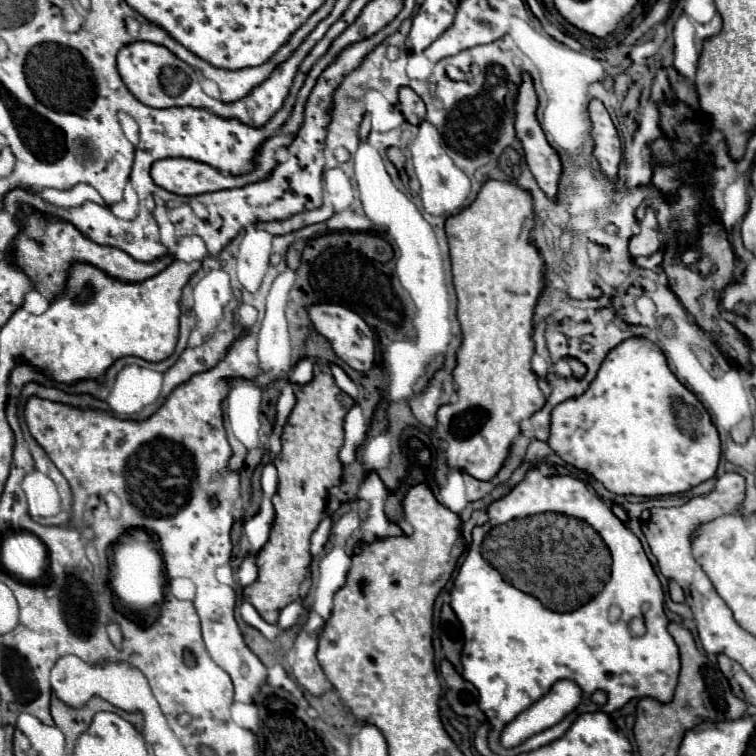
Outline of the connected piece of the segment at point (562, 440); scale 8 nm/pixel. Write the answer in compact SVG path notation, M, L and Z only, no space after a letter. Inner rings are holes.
M629 338L615 346L607 354L601 370L597 372L589 388L581 396L569 398L553 408L551 434L547 442L557 456L573 464L575 468L589 472L617 496L665 496L687 492L693 486L713 478L721 458L719 432L709 412L705 410L701 400L697 400L697 396L677 380L677 376L675 380L667 380L665 354L647 338ZM655 368L665 368L665 380L657 380L663 376L655 376Z

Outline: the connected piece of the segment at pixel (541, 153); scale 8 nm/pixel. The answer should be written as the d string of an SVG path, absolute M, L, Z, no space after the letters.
M523 72L521 74L521 84L519 84L519 90L517 90L517 102L515 102L517 140L523 146L523 152L527 156L527 166L529 166L531 174L535 176L539 188L545 192L545 196L549 200L557 200L559 182L561 182L561 176L563 176L563 162L561 162L559 152L545 140L545 132L543 132L543 128L537 120L537 106L539 106L539 100L537 100L537 92L535 92L535 86L533 86L533 78L531 78L531 74Z

